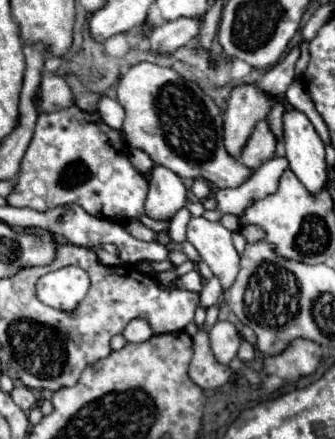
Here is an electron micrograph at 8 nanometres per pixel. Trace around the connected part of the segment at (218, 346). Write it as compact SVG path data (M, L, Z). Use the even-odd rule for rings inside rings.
M218 320L214 324L214 328L210 330L212 354L224 366L228 366L232 362L232 358L236 358L240 342L242 342L242 336L238 334L234 324L230 324L230 322L220 322Z

